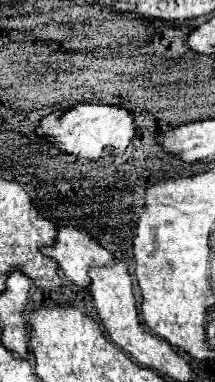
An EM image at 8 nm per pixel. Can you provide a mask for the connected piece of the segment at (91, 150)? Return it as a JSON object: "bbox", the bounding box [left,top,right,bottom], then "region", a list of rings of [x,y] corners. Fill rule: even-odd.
{"bbox":[37,103,137,159],"region":[[[79,103],[71,109],[59,109],[41,119],[37,133],[53,141],[65,153],[73,153],[77,157],[97,159],[103,155],[105,147],[111,147],[117,155],[125,153],[127,145],[135,137],[137,125],[133,111],[121,105],[99,105],[99,103]]]}

